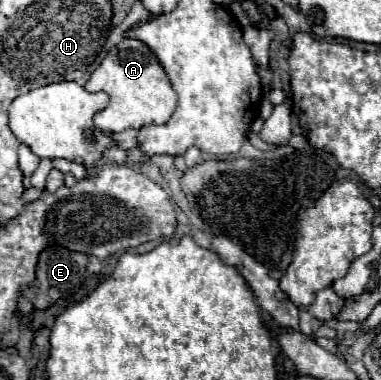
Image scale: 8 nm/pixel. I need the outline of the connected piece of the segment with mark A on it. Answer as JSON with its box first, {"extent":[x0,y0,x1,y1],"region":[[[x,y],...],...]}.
{"extent":[85,38,177,132],"region":[[[123,38],[85,84],[89,92],[107,92],[111,104],[95,116],[95,126],[103,132],[121,132],[127,128],[143,128],[149,124],[167,124],[177,106],[177,94],[155,54],[137,38]]]}

